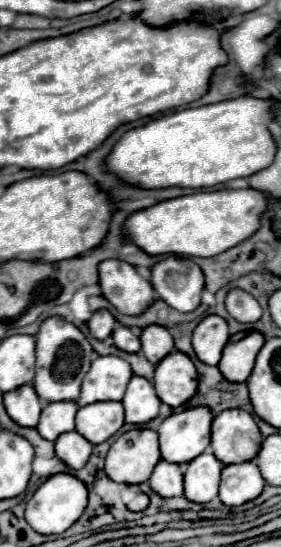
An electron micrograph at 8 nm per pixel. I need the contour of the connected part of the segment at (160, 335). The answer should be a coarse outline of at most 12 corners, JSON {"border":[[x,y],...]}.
{"border":[[148,326],[140,336],[144,356],[156,366],[174,350],[164,326]]}

